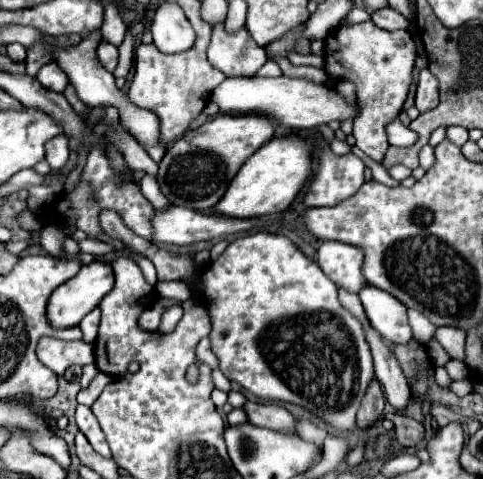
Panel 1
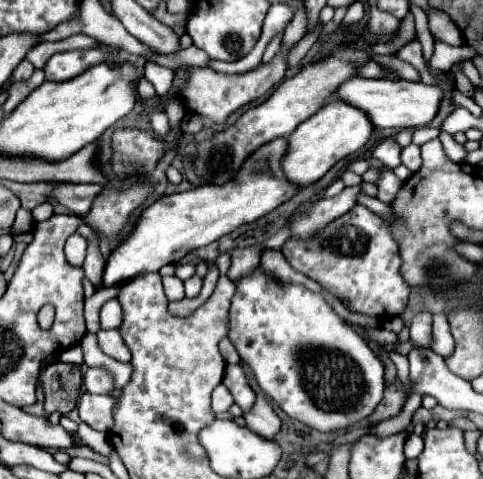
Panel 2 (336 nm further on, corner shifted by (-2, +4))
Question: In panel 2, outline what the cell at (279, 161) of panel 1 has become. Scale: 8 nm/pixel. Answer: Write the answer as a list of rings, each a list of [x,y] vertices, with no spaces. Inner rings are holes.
[[[337,100],[325,104],[317,114],[301,122],[291,136],[287,136],[287,152],[283,154],[283,160],[281,160],[283,176],[287,178],[287,182],[295,186],[315,184],[319,178],[327,174],[327,170],[335,162],[339,162],[341,158],[365,146],[371,136],[371,130],[373,126],[361,110],[355,110],[353,106],[347,106]]]

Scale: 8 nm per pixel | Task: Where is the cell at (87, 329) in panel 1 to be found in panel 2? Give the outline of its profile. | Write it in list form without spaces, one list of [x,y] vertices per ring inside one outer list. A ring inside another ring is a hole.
[[[113,298],[113,300],[107,300],[103,306],[101,306],[101,328],[103,330],[111,330],[111,328],[117,328],[119,322],[121,322],[121,306],[119,302]]]

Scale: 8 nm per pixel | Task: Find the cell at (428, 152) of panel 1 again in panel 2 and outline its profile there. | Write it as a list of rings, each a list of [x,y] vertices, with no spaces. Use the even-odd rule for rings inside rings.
[[[409,144],[407,148],[403,148],[403,152],[401,152],[401,162],[403,162],[411,172],[417,172],[419,166],[421,166],[419,146],[417,146],[417,144]]]

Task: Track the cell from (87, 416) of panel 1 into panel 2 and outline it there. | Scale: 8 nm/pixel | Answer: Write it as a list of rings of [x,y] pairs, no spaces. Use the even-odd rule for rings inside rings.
[[[83,392],[77,404],[79,416],[85,424],[89,424],[93,430],[99,432],[107,432],[113,426],[113,418],[111,418],[111,410],[115,406],[115,398],[107,398],[107,396],[97,396],[91,392]]]

